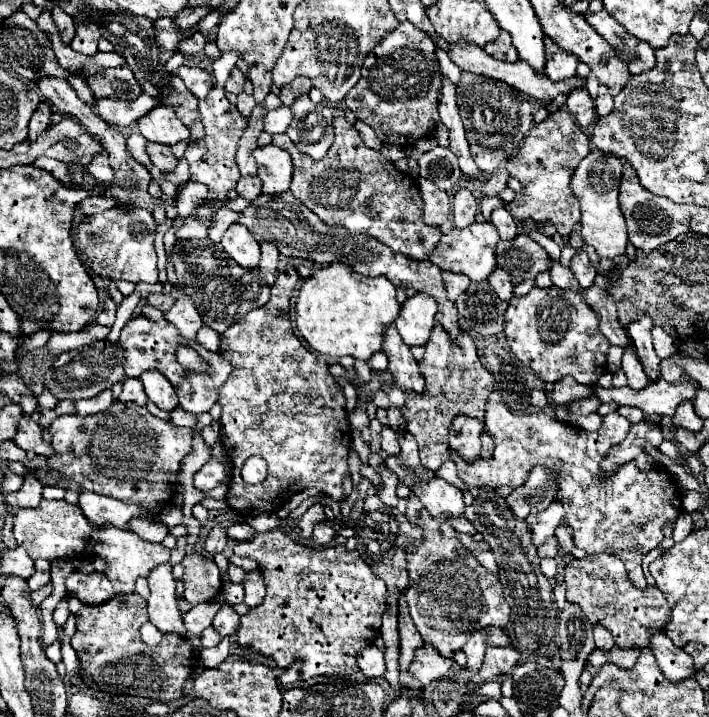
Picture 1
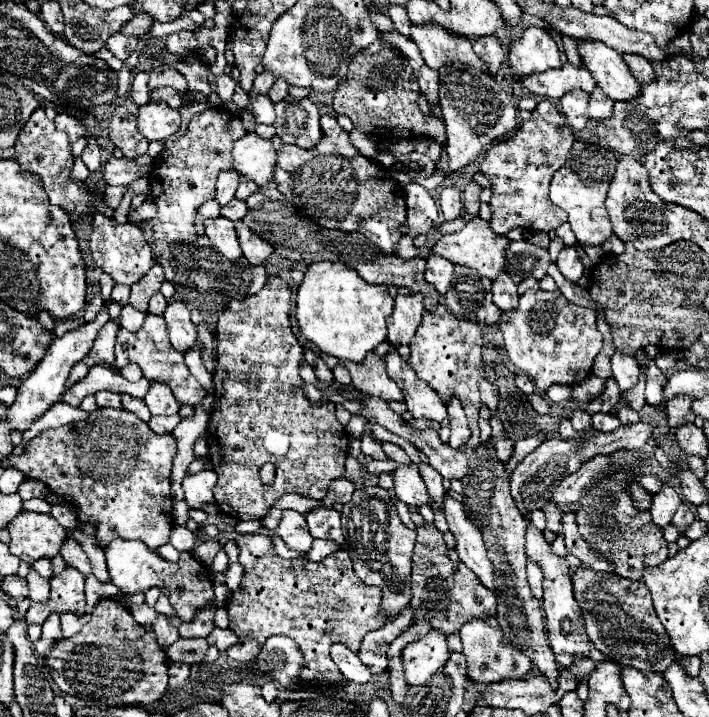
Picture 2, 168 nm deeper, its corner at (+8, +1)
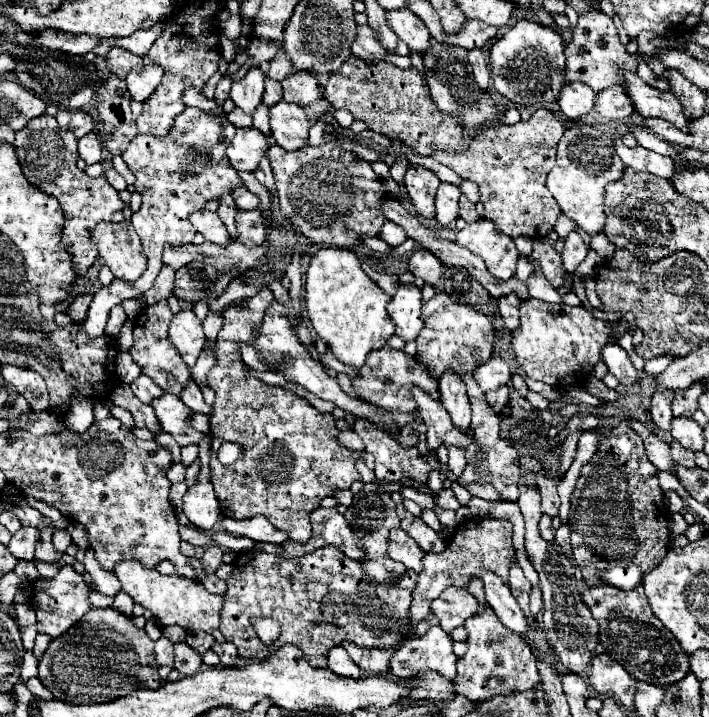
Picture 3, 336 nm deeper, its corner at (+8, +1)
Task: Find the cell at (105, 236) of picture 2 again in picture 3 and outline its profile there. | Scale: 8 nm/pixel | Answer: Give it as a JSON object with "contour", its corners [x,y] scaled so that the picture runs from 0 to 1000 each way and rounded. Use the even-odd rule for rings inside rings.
{"contour":[[[181,307],[138,312],[130,324],[130,338],[138,346],[141,368],[152,371],[169,391],[195,391],[209,368],[197,332]]]}

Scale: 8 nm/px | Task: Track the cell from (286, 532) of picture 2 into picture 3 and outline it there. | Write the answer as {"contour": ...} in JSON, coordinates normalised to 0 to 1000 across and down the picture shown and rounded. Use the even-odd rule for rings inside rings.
{"contour":[[[372,720],[350,722],[350,725],[330,725],[330,722],[316,722],[313,736],[330,748],[350,748],[361,756],[384,756],[384,759],[398,759],[409,753],[406,742],[392,739],[384,734]]]}

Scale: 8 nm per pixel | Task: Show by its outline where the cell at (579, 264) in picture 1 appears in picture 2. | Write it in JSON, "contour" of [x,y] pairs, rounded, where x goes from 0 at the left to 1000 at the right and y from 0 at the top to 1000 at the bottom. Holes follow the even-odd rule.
{"contour":[[[795,343],[787,354],[787,363],[784,363],[784,371],[787,377],[793,379],[793,385],[804,393],[815,393],[824,382],[824,371],[818,365],[818,357],[812,351],[810,343]]]}

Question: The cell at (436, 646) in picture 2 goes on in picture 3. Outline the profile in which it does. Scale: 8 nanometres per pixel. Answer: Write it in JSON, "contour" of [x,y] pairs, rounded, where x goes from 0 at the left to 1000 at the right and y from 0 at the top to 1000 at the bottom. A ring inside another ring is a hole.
{"contour":[[[609,873],[598,887],[584,887],[578,890],[561,909],[559,915],[553,915],[550,921],[550,937],[559,946],[567,948],[581,948],[581,943],[587,943],[592,934],[612,934],[618,940],[623,940],[632,948],[640,948],[643,943],[643,915],[638,909],[638,890],[635,884],[629,884],[621,873]]]}

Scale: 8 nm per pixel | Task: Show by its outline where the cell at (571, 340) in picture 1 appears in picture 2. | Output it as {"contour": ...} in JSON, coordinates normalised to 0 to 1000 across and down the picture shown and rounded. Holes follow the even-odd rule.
{"contour":[[[745,404],[733,413],[733,427],[722,435],[705,441],[705,460],[711,466],[711,480],[719,505],[750,527],[762,547],[770,547],[779,536],[815,536],[835,519],[835,505],[849,488],[849,466],[841,457],[841,435],[835,430],[818,430],[801,421],[790,407]]]}

